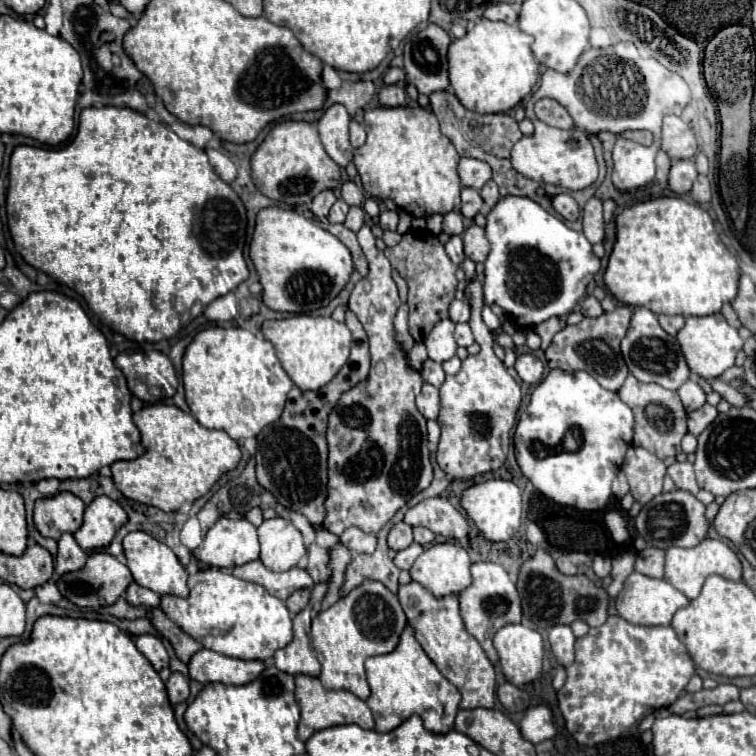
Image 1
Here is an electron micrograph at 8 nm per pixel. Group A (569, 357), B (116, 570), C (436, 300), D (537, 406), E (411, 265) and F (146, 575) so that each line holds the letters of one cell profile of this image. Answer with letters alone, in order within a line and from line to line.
A
B
C E
D
F

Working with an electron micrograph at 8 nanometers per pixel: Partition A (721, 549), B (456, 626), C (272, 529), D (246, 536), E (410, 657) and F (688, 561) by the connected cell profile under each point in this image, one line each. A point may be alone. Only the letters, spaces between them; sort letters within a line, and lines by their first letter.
A F
B
C
D
E

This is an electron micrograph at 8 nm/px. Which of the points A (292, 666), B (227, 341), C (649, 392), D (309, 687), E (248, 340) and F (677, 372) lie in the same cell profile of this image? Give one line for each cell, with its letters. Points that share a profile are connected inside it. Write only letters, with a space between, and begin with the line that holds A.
A
B E
C
D
F

